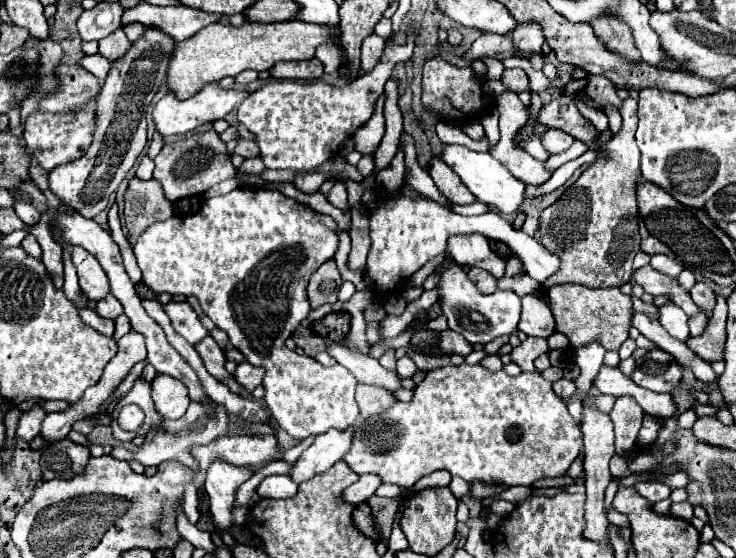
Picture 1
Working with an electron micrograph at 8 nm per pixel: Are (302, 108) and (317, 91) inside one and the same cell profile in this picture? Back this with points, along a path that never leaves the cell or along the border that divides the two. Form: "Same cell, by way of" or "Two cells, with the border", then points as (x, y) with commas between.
Same cell, by way of (305, 104)

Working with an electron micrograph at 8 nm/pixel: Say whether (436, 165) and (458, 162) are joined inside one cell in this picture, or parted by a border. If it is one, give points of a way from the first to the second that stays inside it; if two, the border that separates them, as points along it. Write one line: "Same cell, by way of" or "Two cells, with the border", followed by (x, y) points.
Two cells, with the border (440, 158), (459, 176), (461, 182), (475, 195), (476, 200)

